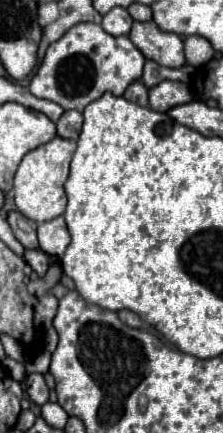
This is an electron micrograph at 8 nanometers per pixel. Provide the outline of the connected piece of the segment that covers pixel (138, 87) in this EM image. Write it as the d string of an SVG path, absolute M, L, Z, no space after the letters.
M134 81L134 83L124 91L124 97L130 99L130 101L134 101L134 103L138 103L138 105L142 105L142 107L148 105L148 89L146 89L146 85L144 85L142 81Z

